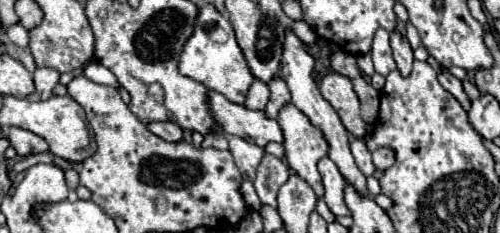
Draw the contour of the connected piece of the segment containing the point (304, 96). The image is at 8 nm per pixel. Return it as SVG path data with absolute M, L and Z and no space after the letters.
M287 33L287 37L285 37L285 51L283 51L283 59L281 59L281 73L283 73L283 79L285 79L287 85L289 85L291 103L293 103L299 111L303 111L303 113L309 117L311 125L315 125L315 127L323 133L323 137L325 137L327 143L329 143L329 157L335 161L335 165L339 167L339 171L343 173L343 177L347 179L347 183L351 183L359 195L367 195L365 175L359 171L359 167L355 165L353 155L351 155L351 151L349 151L349 133L347 133L347 129L343 127L339 115L335 113L335 109L329 105L329 101L325 101L325 99L321 97L321 93L319 93L319 89L317 89L317 83L313 81L313 75L311 75L313 65L315 65L315 61L313 61L313 57L307 53L305 45L301 43L301 39L295 37L293 33Z

